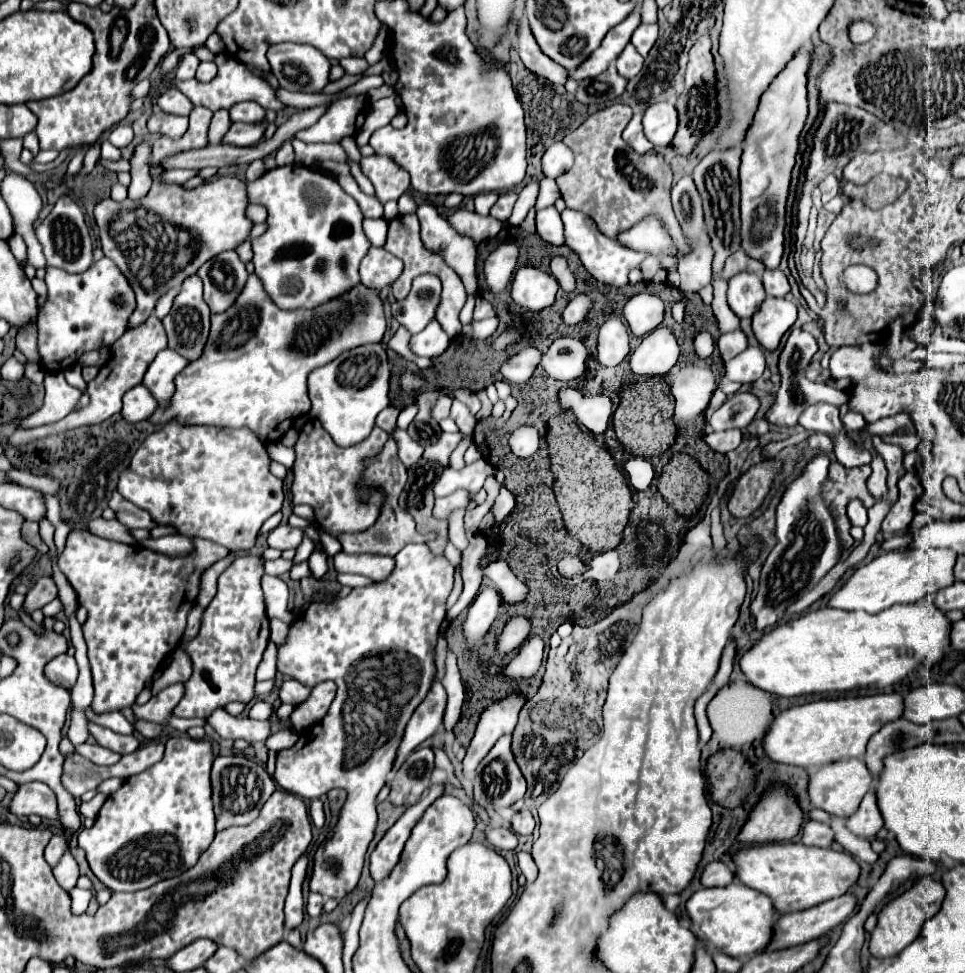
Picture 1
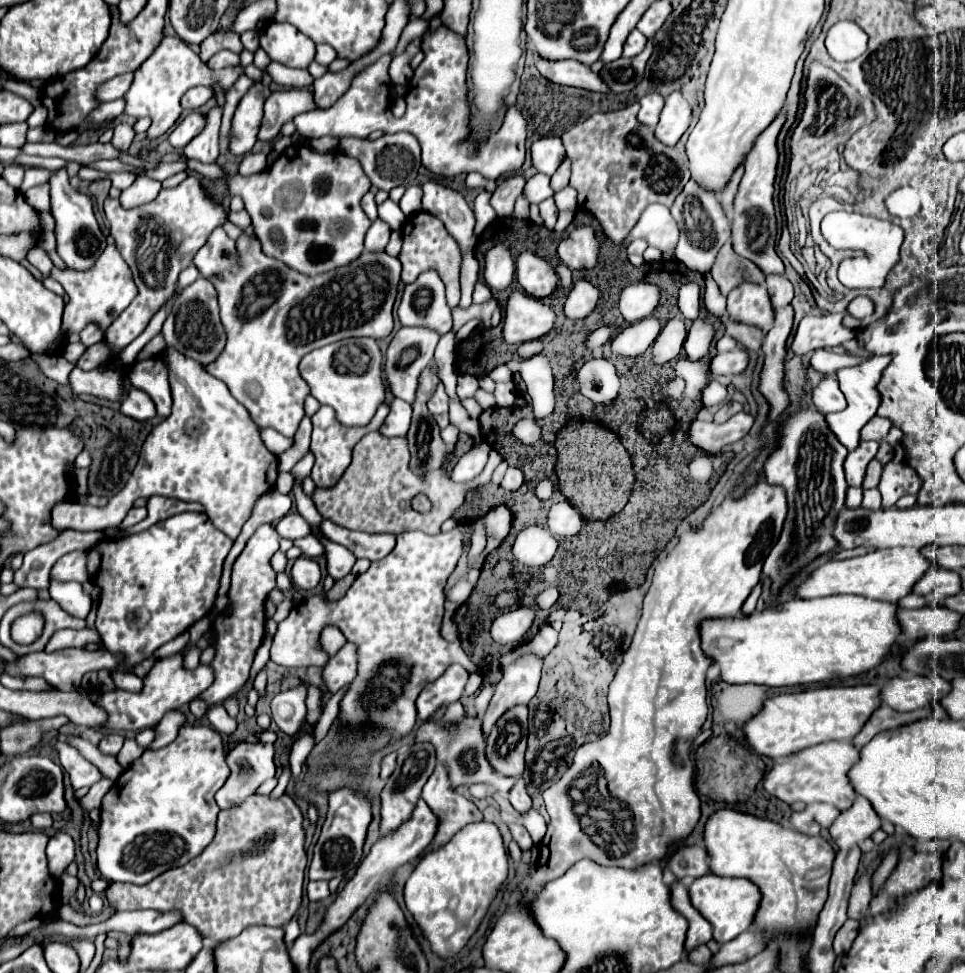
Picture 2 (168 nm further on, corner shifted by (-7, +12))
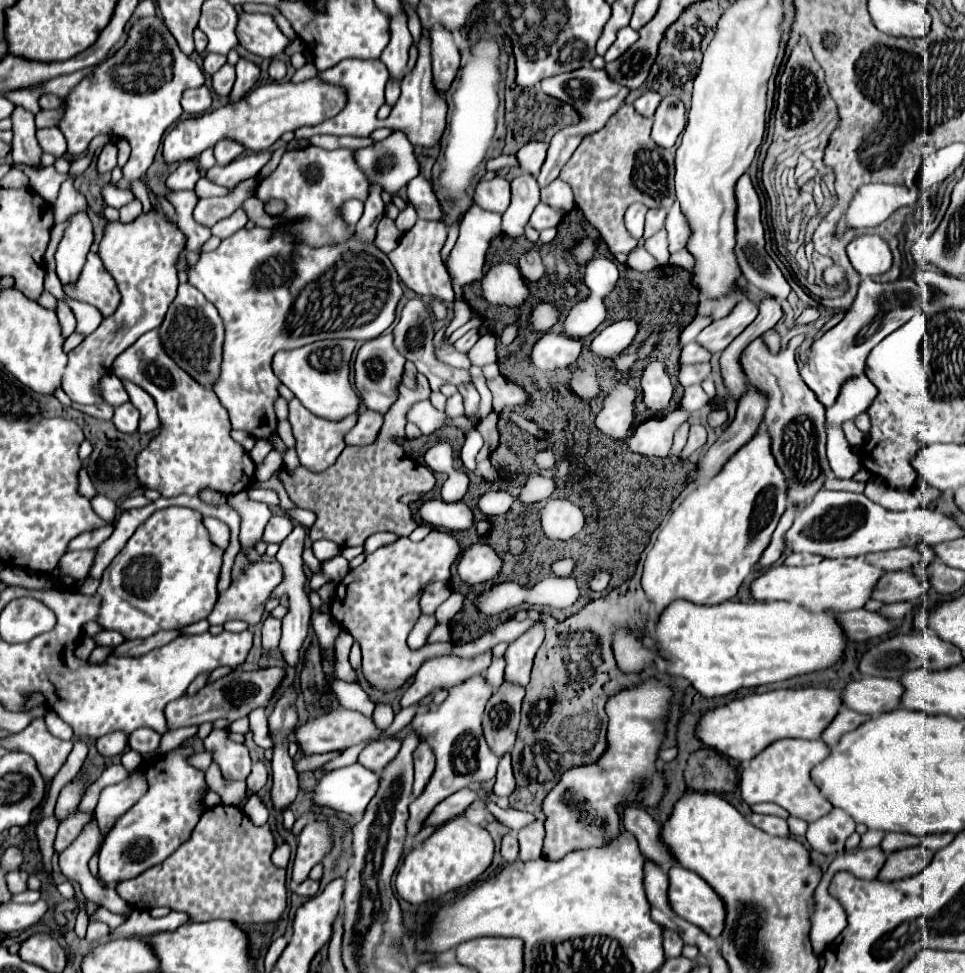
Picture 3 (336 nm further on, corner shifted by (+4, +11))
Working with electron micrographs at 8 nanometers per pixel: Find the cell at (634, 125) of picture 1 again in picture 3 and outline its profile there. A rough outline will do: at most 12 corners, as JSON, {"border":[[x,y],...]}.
{"border":[[650,90],[634,102],[638,114],[652,116],[662,96]]}

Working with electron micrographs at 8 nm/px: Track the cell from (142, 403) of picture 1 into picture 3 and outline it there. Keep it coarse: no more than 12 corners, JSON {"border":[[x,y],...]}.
{"border":[[130,402],[116,408],[112,422],[120,432],[138,430],[138,410]]}

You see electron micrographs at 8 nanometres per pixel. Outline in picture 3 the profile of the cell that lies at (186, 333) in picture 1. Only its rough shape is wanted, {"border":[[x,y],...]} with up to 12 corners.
{"border":[[178,286],[160,338],[204,388],[220,378],[224,326],[214,304]]}

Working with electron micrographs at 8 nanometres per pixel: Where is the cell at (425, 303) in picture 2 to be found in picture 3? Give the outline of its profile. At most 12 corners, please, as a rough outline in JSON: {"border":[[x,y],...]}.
{"border":[[416,296],[402,308],[394,346],[432,390],[472,384],[468,370],[432,358],[432,314]]}

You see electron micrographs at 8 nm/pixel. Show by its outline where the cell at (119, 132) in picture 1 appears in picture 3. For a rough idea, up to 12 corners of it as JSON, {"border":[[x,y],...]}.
{"border":[[106,144],[98,156],[98,174],[116,166],[116,146]]}

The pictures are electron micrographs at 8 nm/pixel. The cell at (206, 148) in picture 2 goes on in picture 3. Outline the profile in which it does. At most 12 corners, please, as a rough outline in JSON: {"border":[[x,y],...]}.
{"border":[[184,162],[168,176],[170,190],[194,190],[196,162]]}

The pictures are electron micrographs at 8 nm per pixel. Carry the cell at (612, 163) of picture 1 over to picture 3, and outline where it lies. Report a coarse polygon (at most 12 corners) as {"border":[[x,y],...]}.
{"border":[[622,106],[560,178],[612,254],[632,202],[670,208],[674,156]]}

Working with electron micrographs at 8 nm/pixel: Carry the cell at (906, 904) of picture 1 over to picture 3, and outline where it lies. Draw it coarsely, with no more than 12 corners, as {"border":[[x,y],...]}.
{"border":[[924,846],[896,850],[878,878],[892,882],[914,876],[934,852]]}

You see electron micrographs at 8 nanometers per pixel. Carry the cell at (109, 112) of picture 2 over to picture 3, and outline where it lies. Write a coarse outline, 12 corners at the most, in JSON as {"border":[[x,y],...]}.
{"border":[[64,108],[41,110],[35,115],[37,129],[56,126]]}

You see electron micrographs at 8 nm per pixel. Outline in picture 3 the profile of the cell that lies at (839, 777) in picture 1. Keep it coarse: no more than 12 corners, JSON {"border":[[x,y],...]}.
{"border":[[778,740],[740,772],[746,804],[808,824],[832,804],[808,778],[820,740]]}

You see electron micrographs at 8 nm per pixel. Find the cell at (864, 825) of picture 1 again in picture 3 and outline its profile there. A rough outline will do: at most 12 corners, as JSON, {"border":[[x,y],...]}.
{"border":[[832,810],[808,826],[808,844],[822,854],[844,850],[856,824]]}

